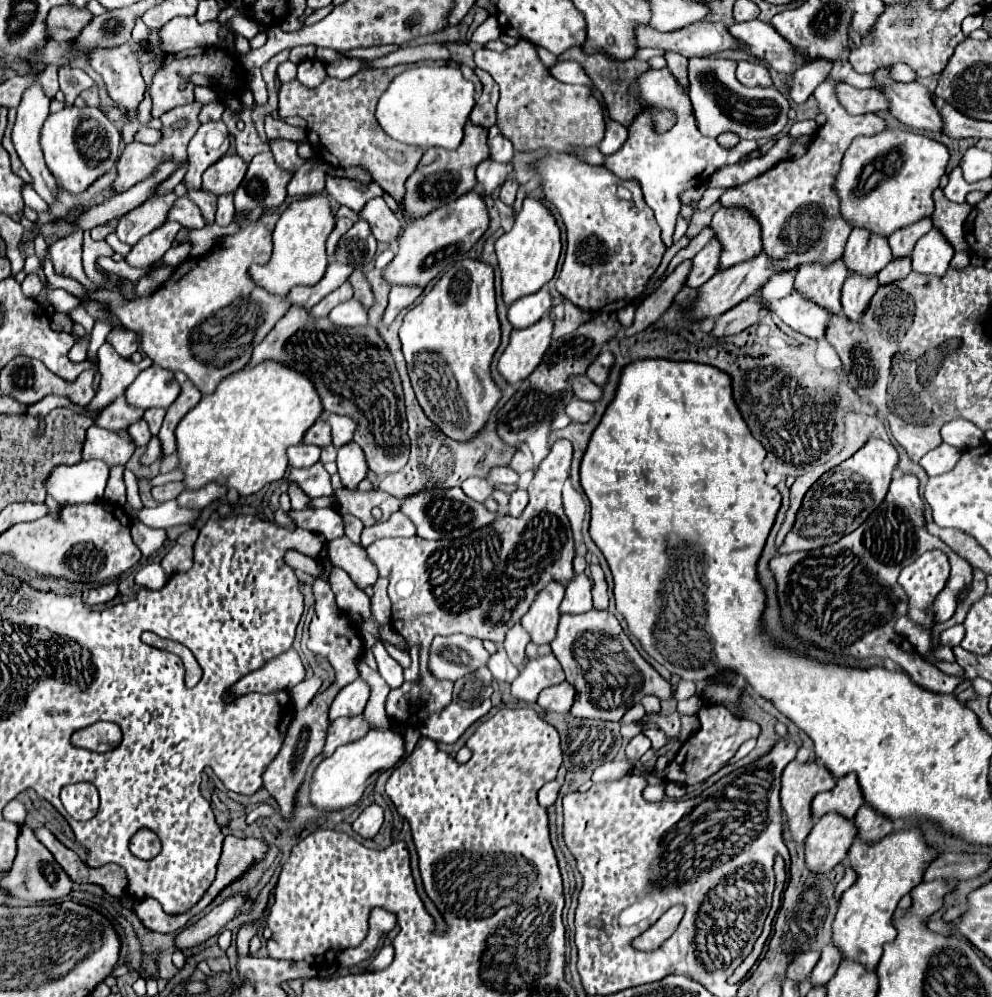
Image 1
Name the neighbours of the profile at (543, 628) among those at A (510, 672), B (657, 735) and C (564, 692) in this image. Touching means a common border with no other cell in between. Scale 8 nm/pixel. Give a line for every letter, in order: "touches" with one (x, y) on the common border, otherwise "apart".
A: apart
B: apart
C: apart

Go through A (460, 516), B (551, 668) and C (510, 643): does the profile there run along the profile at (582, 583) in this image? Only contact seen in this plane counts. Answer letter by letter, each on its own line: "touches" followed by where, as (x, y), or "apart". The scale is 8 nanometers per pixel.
A: apart
B: apart
C: apart

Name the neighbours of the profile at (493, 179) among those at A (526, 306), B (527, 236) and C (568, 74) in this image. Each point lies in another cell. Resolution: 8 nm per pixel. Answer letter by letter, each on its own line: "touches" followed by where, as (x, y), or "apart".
A: apart
B: apart
C: apart

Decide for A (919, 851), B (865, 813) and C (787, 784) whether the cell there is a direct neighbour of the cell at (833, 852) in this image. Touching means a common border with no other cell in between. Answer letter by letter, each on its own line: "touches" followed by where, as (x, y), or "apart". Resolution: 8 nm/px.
A: touches (849, 848)
B: touches (855, 827)
C: touches (810, 831)

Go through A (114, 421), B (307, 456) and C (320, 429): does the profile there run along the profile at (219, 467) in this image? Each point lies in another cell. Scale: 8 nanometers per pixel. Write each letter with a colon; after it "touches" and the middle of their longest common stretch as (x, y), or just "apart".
A: apart
B: touches (287, 448)
C: touches (309, 428)

